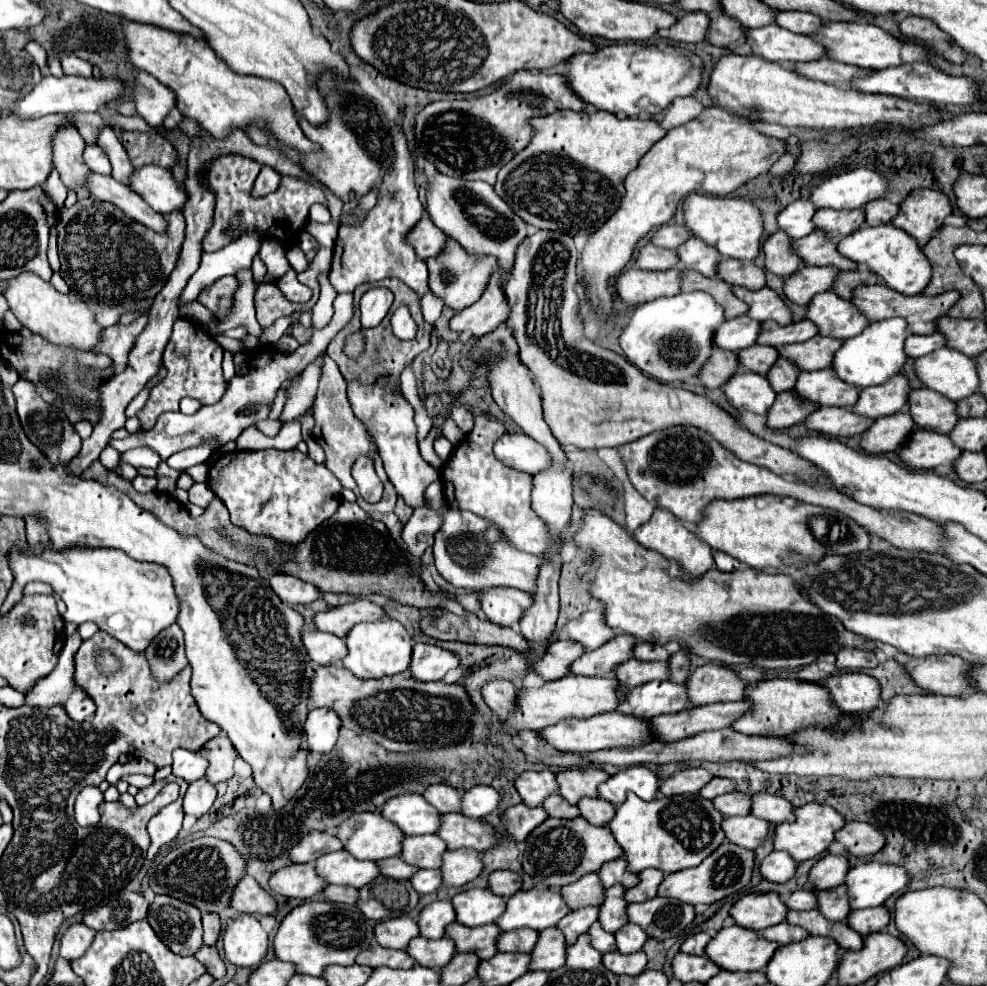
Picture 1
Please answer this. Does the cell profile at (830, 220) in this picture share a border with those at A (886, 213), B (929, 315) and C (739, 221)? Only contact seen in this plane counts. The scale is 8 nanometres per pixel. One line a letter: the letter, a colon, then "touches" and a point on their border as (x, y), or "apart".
A: touches (865, 215)
B: apart
C: apart

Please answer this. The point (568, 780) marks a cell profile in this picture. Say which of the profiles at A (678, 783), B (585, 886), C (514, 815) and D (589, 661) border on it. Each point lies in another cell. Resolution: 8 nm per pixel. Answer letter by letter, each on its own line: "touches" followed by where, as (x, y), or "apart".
A: apart
B: apart
C: apart
D: apart

